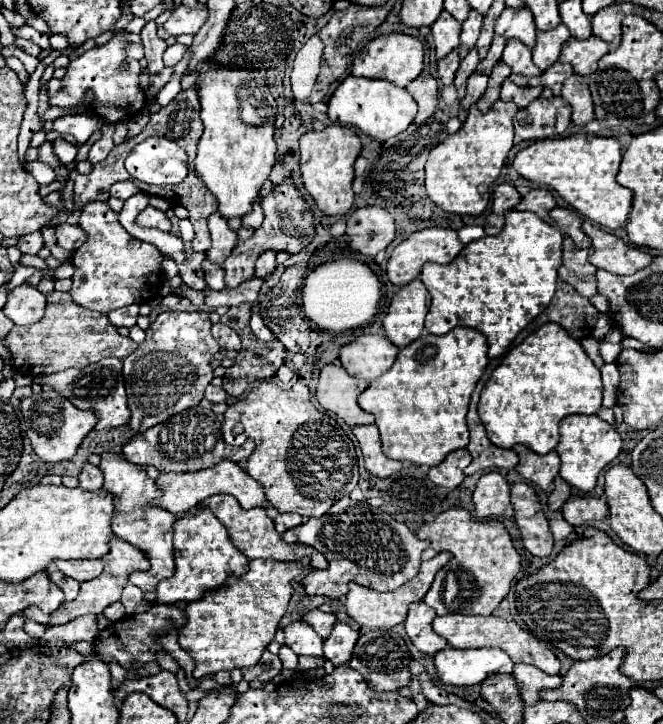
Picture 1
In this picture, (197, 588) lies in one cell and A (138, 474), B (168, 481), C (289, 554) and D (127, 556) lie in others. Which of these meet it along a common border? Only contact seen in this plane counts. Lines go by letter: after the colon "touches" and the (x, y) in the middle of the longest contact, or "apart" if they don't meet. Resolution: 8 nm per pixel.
A: touches (173, 553)
B: touches (188, 511)
C: touches (226, 530)
D: apart

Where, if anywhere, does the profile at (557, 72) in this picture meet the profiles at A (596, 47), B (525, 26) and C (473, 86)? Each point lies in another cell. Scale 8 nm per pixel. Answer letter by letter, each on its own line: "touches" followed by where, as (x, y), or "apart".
A: touches (569, 63)
B: apart
C: apart

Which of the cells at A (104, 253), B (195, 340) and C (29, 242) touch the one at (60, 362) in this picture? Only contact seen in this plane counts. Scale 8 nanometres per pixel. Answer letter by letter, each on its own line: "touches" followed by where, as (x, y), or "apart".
A: touches (86, 307)
B: touches (130, 353)
C: apart

